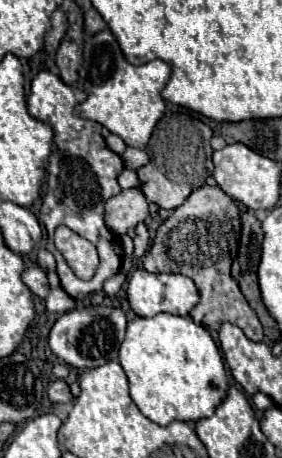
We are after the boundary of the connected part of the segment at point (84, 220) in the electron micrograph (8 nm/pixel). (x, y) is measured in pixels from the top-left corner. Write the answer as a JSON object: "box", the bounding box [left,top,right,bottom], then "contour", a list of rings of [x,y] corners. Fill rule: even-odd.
{"box":[28,71,124,301],"contour":[[[40,71],[32,81],[32,91],[28,97],[28,111],[34,119],[46,123],[52,131],[52,157],[48,165],[48,177],[46,177],[46,193],[42,199],[42,207],[38,213],[38,221],[46,227],[48,243],[52,243],[52,233],[58,225],[66,225],[74,233],[82,235],[84,239],[92,241],[92,245],[98,249],[100,255],[100,267],[96,275],[90,281],[80,281],[76,275],[72,275],[72,269],[60,257],[60,251],[54,245],[46,245],[50,253],[54,253],[58,263],[58,277],[62,283],[62,289],[82,301],[90,297],[92,293],[98,293],[106,279],[116,275],[122,265],[122,241],[116,233],[112,233],[104,223],[104,205],[110,197],[120,193],[118,175],[124,169],[124,161],[106,147],[100,123],[86,121],[78,115],[74,115],[74,107],[86,99],[85,91],[72,86],[64,85],[60,77],[56,77],[50,71]]]}

